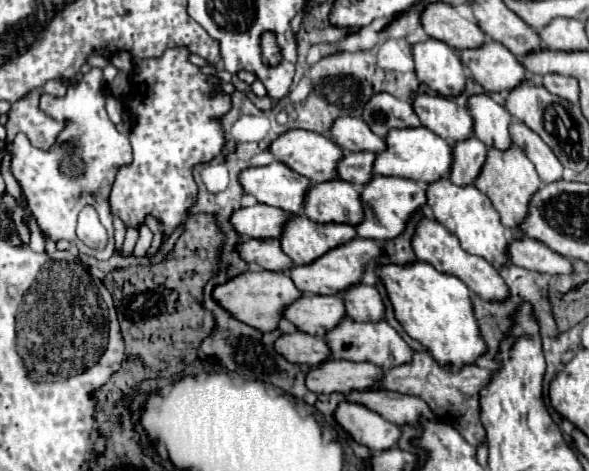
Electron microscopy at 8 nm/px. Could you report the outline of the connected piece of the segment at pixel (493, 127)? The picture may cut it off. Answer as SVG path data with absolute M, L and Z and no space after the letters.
M476 94L468 102L472 118L474 118L474 136L482 140L488 148L508 150L512 144L508 126L512 116L506 108L496 104L486 94Z

